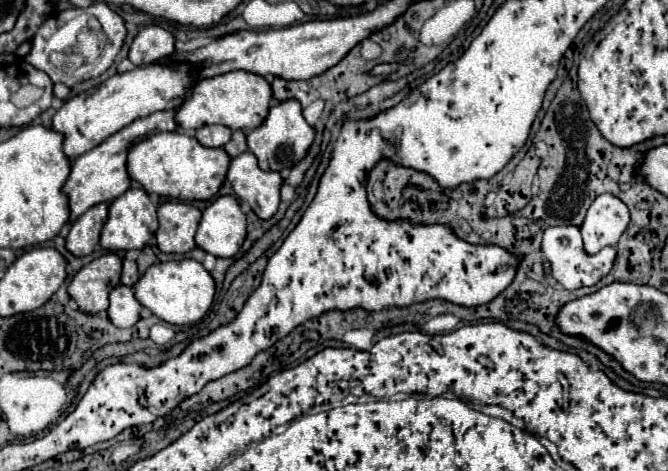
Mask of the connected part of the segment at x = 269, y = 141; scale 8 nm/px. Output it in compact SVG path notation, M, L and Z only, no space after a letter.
M296 99L270 105L270 111L268 111L264 123L246 135L248 149L256 155L258 165L264 171L286 171L286 169L290 169L294 163L298 163L306 155L308 147L312 145L312 139L314 139L314 129L304 121L302 107Z

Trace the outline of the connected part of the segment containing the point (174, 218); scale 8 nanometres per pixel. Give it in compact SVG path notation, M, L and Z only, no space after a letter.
M166 201L158 207L158 249L164 253L188 253L196 247L194 233L200 223L200 211L182 201Z

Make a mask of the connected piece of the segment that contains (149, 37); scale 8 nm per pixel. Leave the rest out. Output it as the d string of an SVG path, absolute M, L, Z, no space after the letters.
M158 25L144 27L132 41L128 59L134 65L150 65L174 53L174 37Z

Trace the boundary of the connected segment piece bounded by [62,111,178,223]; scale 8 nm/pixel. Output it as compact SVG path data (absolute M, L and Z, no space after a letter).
M158 111L158 113L152 113L148 117L136 119L134 123L126 125L118 133L110 135L98 147L90 149L88 153L80 155L78 159L74 159L70 175L62 187L62 191L68 197L68 209L70 209L70 221L68 223L74 223L74 219L78 219L92 205L114 201L130 187L130 177L126 173L126 153L132 145L136 145L138 141L142 141L154 133L160 133L160 131L174 131L176 127L178 125L174 121L174 111Z

